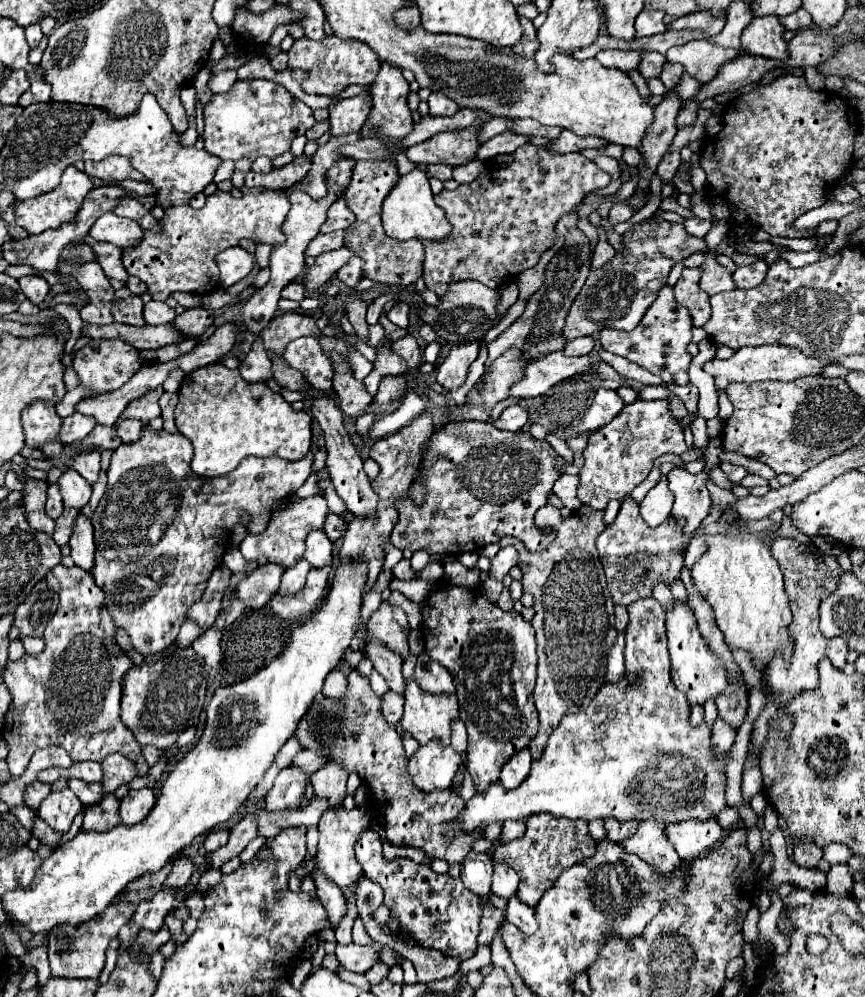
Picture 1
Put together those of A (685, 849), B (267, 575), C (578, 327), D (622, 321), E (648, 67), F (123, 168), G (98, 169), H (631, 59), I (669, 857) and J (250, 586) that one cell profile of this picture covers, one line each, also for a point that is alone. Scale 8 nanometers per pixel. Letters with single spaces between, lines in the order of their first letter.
A
B J
C D
E
F G
H
I

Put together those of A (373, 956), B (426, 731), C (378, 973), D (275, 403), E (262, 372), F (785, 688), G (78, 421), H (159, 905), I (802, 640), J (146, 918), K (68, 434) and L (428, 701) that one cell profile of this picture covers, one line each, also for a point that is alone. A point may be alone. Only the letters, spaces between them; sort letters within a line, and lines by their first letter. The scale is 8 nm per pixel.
A
B L
C
D
E
F I
G K
H J

